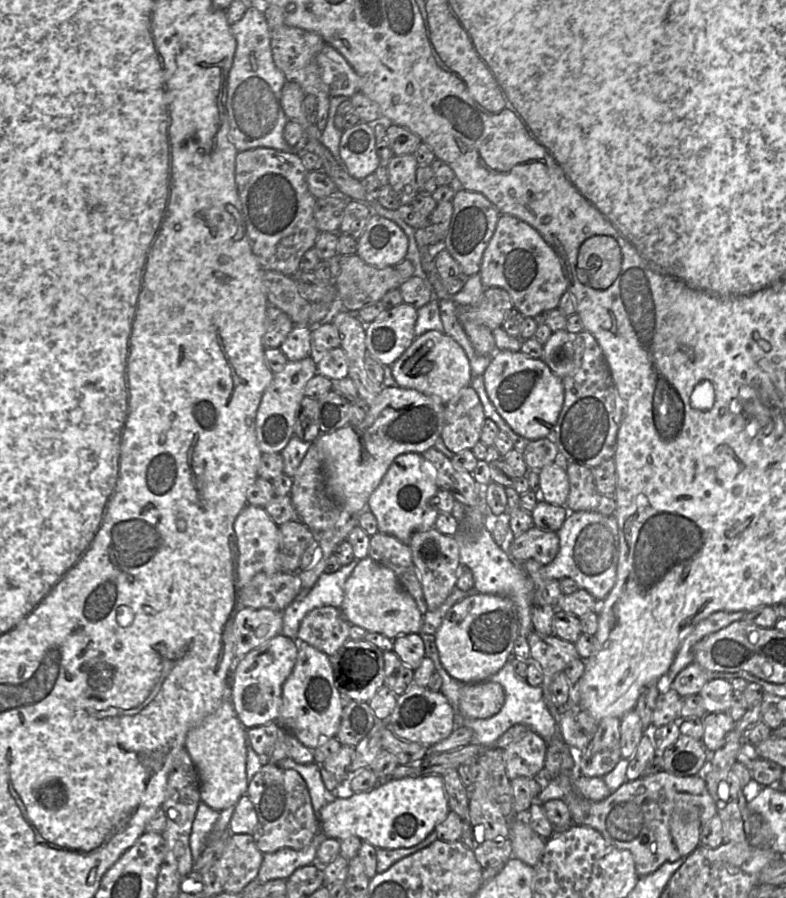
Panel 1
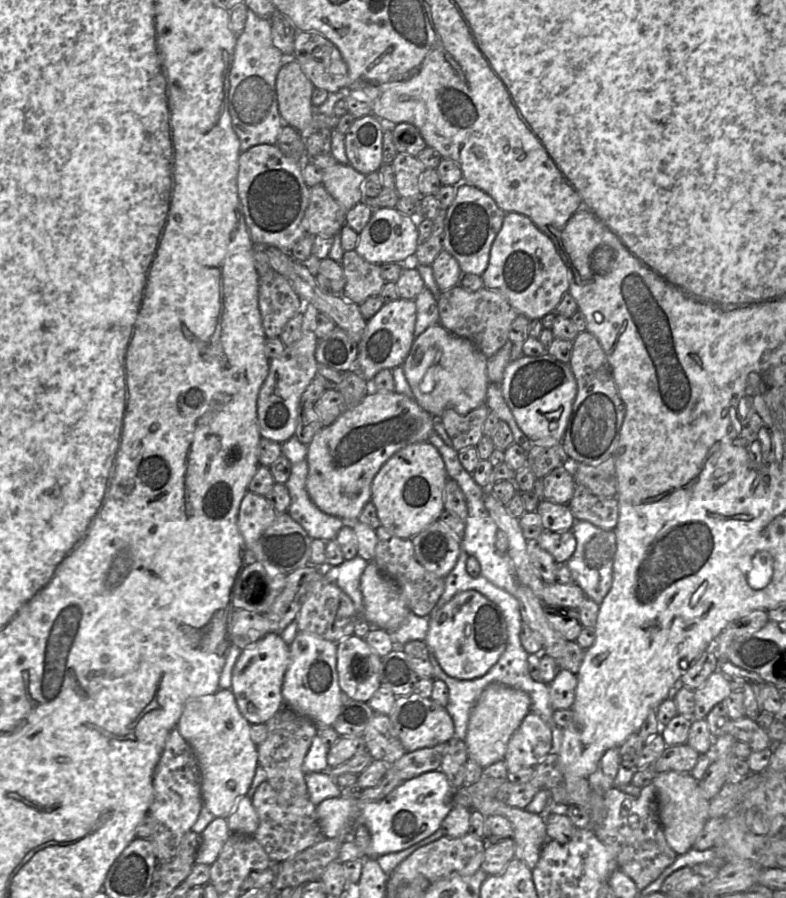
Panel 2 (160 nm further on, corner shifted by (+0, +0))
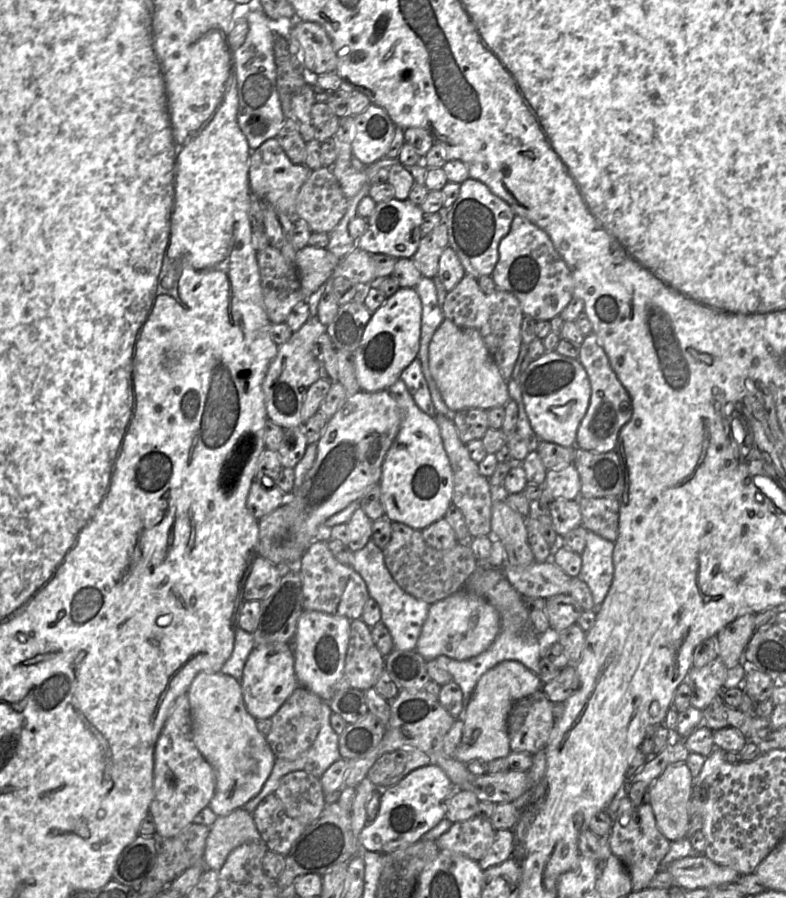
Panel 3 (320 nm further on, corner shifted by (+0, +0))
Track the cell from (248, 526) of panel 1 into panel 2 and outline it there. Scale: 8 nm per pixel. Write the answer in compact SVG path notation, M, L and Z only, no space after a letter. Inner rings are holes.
M249 490L246 492L239 507L237 527L250 553L253 544L273 523L276 516L274 507L265 496L257 495Z

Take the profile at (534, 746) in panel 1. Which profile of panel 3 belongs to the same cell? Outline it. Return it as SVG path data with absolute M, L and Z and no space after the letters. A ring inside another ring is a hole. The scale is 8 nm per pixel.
M540 689L513 705L507 718L512 752L534 755L546 747L555 724L551 703Z

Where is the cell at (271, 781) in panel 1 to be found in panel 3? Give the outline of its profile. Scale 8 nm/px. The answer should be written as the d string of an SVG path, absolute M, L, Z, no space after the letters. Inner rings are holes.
M271 793L251 813L261 840L270 851L286 855L308 825L289 816L279 800Z

